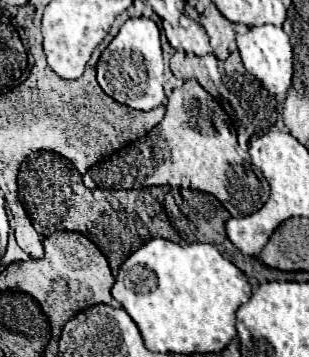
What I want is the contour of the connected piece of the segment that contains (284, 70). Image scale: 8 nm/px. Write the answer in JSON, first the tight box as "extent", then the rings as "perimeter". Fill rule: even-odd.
{"extent":[236,24,292,94],"perimeter":[[[264,24],[250,28],[246,34],[238,36],[236,42],[244,68],[254,74],[270,94],[286,94],[292,84],[292,44],[288,40],[288,34],[278,26]]]}

